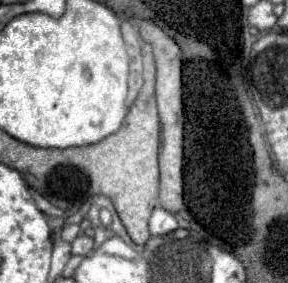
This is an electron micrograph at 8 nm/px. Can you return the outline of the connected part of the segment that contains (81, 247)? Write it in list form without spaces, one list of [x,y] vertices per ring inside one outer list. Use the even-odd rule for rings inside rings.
[[[80,234],[74,242],[72,242],[72,254],[78,254],[78,256],[86,256],[90,250],[94,248],[94,240]]]

